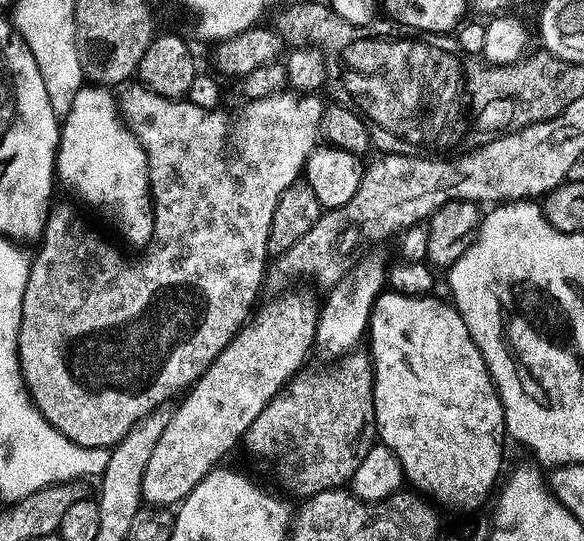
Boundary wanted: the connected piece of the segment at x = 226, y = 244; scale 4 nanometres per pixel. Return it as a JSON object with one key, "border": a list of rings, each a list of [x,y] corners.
{"border":[[[133,85],[129,92],[119,99],[120,117],[125,126],[133,132],[141,143],[149,162],[149,186],[151,188],[151,202],[155,217],[155,233],[142,259],[128,259],[113,243],[108,243],[97,231],[92,231],[81,219],[73,216],[73,211],[65,207],[50,214],[49,224],[45,226],[45,233],[40,240],[41,252],[35,255],[29,268],[27,293],[23,297],[23,325],[19,333],[19,357],[21,358],[21,372],[25,378],[25,389],[29,393],[33,404],[41,410],[41,415],[56,431],[61,431],[75,445],[80,447],[114,448],[131,434],[134,427],[138,427],[148,415],[162,410],[176,395],[184,396],[206,373],[211,365],[219,358],[229,344],[241,334],[243,328],[250,322],[257,298],[261,295],[261,286],[267,283],[266,276],[245,275],[245,247],[253,251],[253,259],[257,263],[268,264],[269,242],[273,236],[273,222],[275,209],[279,209],[279,201],[287,189],[302,178],[306,170],[306,163],[318,150],[317,138],[322,138],[322,119],[325,115],[326,104],[320,103],[317,97],[301,97],[296,94],[280,93],[269,99],[252,100],[246,102],[238,119],[224,115],[224,110],[214,112],[197,108],[188,101],[164,99],[159,97],[148,87]]]}

